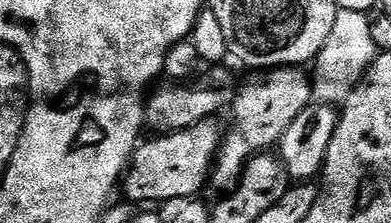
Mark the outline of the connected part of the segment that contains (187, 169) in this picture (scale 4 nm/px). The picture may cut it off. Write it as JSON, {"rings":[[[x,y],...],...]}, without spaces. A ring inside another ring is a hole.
{"rings":[[[205,119],[189,129],[180,129],[176,133],[156,135],[153,141],[145,140],[133,153],[131,162],[122,181],[122,193],[132,201],[176,201],[183,203],[200,195],[204,184],[209,184],[212,170],[218,161],[222,129],[219,120]]]}

